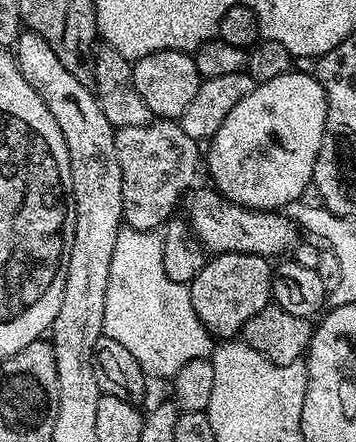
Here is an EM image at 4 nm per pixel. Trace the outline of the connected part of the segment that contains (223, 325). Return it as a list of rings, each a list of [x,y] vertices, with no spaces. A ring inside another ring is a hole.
[[[216,254],[204,262],[203,268],[189,285],[191,300],[197,317],[216,340],[234,340],[242,332],[249,317],[268,307],[272,302],[272,274],[272,264],[261,255]]]

